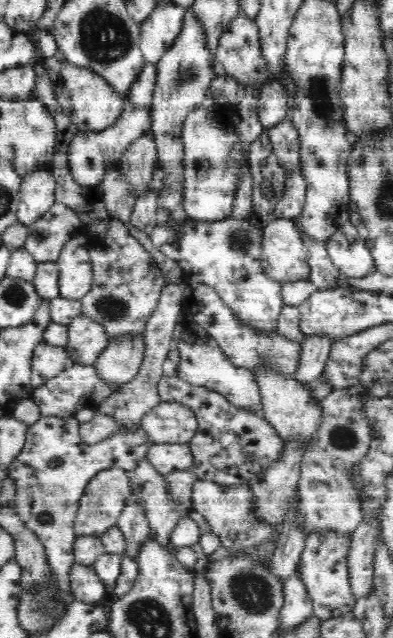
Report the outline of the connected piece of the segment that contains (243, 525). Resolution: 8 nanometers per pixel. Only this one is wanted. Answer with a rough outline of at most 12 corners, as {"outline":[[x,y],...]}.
{"outline":[[200,479],[191,508],[230,549],[270,539],[254,525],[249,486]]}

